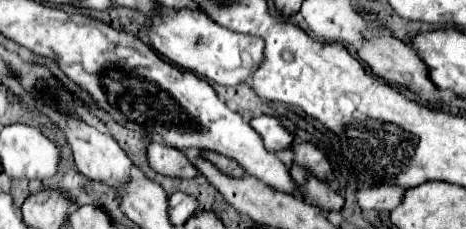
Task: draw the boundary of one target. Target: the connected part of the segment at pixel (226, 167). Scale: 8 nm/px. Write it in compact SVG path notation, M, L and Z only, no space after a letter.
M203 150L201 152L203 158L207 158L209 162L213 162L217 168L221 168L221 172L233 176L233 178L241 178L245 174L245 170L235 162L235 160L229 160L227 156L221 156L217 152L209 152L209 150Z

